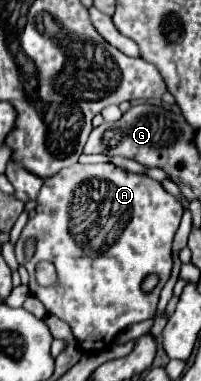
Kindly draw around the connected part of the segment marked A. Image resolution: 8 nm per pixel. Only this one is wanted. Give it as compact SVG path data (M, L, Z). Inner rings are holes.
M74 164L44 180L36 198L36 214L28 220L16 244L16 258L30 274L30 292L42 300L48 314L58 316L72 328L82 350L100 352L106 350L114 342L114 336L124 328L154 316L160 290L172 272L172 240L180 226L180 218L182 204L168 194L160 182L148 176L130 174L114 164ZM28 240L36 242L32 258L26 258L24 252ZM42 260L56 266L56 286L44 288L36 282L34 268ZM150 274L158 276L158 284L152 292L144 292L142 282Z

